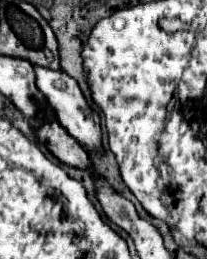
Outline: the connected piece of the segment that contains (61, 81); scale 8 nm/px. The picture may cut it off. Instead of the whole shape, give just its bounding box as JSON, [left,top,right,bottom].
[34,67,100,153]

